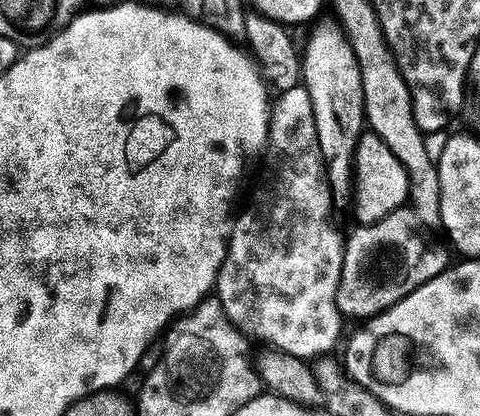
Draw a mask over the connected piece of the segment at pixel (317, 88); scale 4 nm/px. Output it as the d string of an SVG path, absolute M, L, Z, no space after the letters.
M319 21L310 34L302 55L302 81L312 100L312 116L316 116L316 136L320 140L320 152L326 161L326 174L331 182L335 199L349 199L352 194L354 149L364 133L364 92L362 73L356 64L356 56L337 21Z

